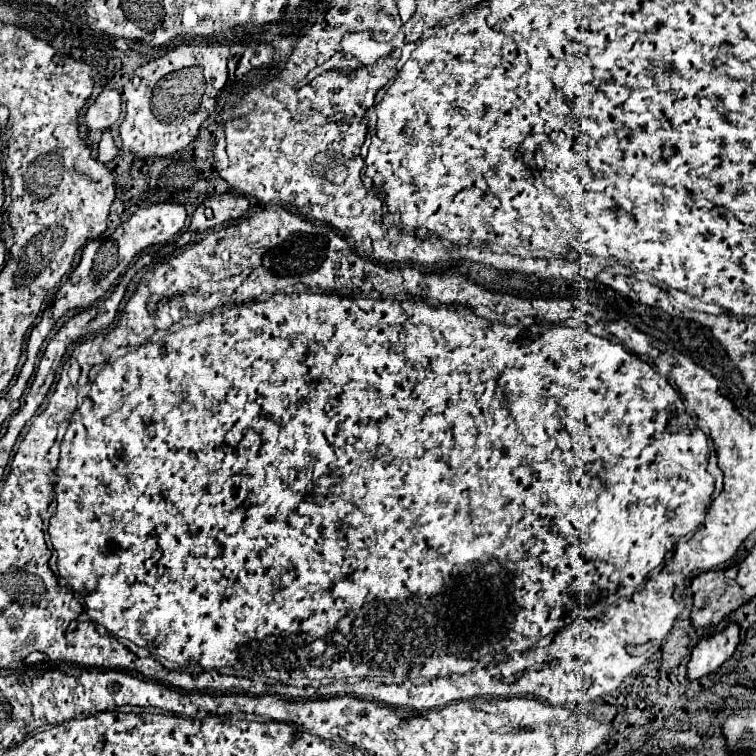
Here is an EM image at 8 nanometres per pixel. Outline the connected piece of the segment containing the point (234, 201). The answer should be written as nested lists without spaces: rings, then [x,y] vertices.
[[[229,193],[215,195],[197,207],[197,211],[191,217],[188,230],[175,241],[175,246],[186,246],[193,242],[197,233],[241,219],[243,215],[247,215],[247,211],[249,211],[249,201],[245,197],[235,197]]]

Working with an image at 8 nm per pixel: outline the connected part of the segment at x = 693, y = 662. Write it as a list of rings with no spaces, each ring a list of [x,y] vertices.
[[[731,623],[721,633],[715,633],[699,641],[687,663],[687,681],[699,681],[701,677],[715,673],[739,645],[739,625]]]

